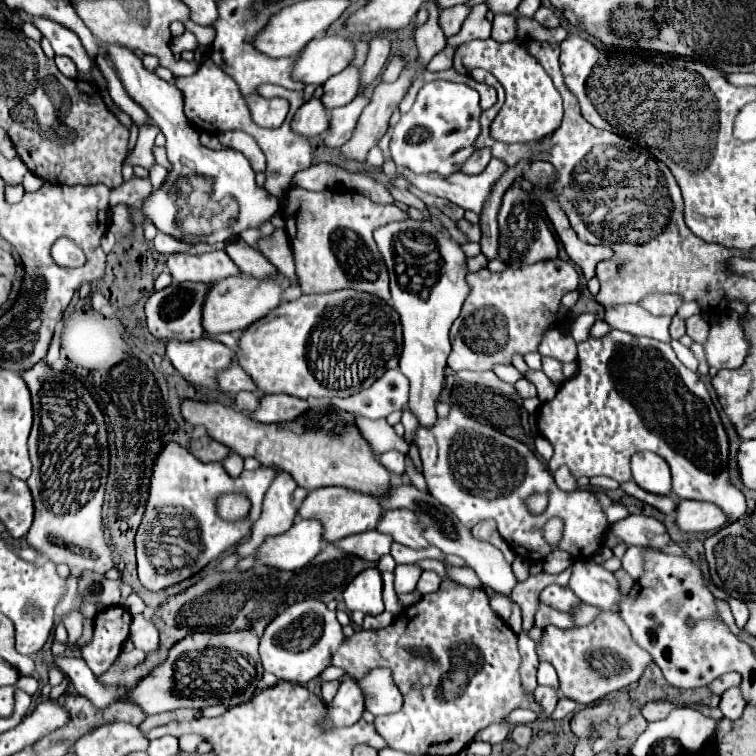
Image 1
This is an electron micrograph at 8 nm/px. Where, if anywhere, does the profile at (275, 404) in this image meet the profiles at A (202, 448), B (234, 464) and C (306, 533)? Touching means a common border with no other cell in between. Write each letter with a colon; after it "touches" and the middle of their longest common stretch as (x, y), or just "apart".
A: touches (278, 421)
B: apart
C: apart

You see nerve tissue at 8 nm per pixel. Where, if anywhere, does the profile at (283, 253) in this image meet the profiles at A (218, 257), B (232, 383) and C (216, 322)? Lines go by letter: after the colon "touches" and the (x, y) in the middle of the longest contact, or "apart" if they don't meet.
A: apart
B: apart
C: touches (286, 276)

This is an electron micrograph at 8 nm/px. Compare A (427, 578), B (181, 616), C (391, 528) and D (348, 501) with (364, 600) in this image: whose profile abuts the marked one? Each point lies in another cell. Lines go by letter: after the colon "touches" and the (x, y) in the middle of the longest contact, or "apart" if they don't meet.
A: apart
B: touches (355, 578)
C: apart
D: apart

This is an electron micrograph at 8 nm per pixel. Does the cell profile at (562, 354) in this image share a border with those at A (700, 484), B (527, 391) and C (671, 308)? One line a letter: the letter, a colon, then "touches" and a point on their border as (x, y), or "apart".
A: touches (576, 351)
B: apart
C: apart

